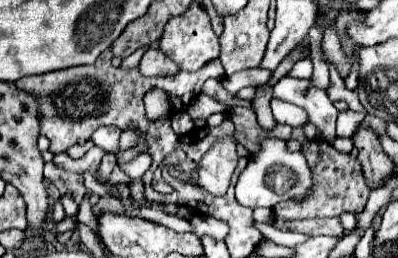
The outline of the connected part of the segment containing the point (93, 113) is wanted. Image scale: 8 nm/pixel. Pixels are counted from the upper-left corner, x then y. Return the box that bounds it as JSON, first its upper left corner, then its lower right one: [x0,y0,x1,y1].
[17,48,235,186]

